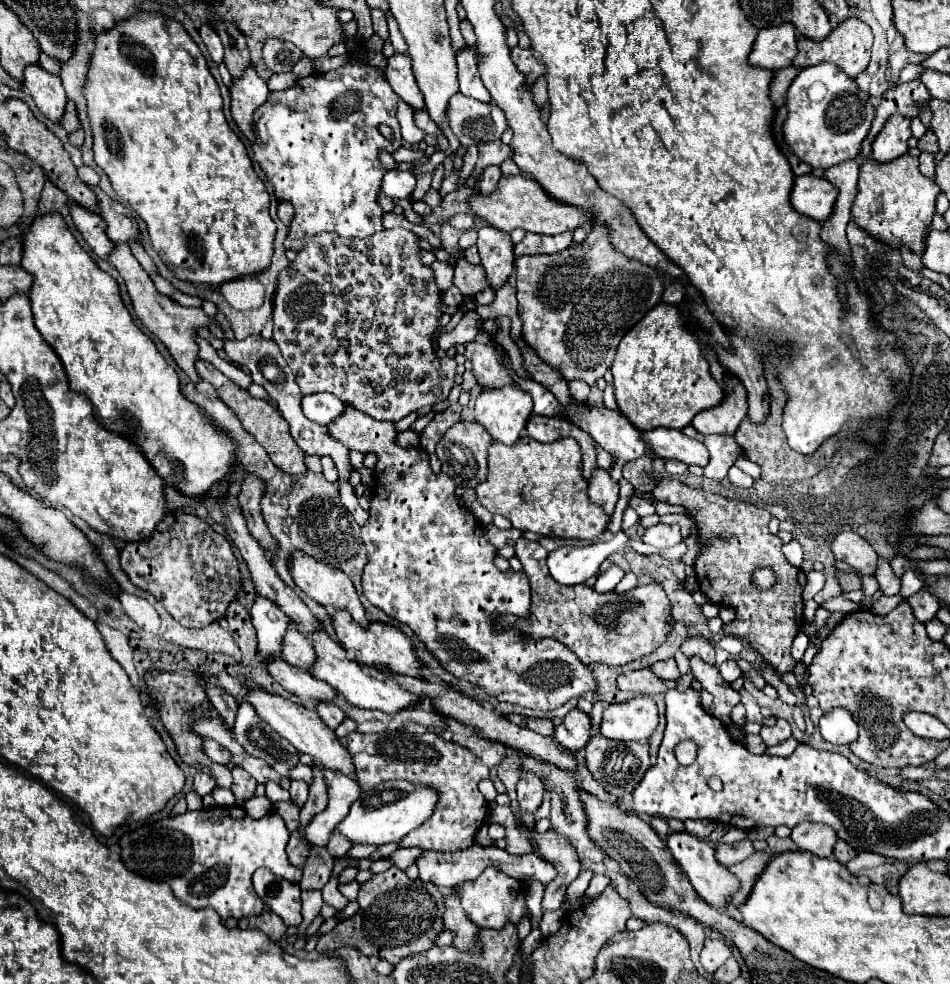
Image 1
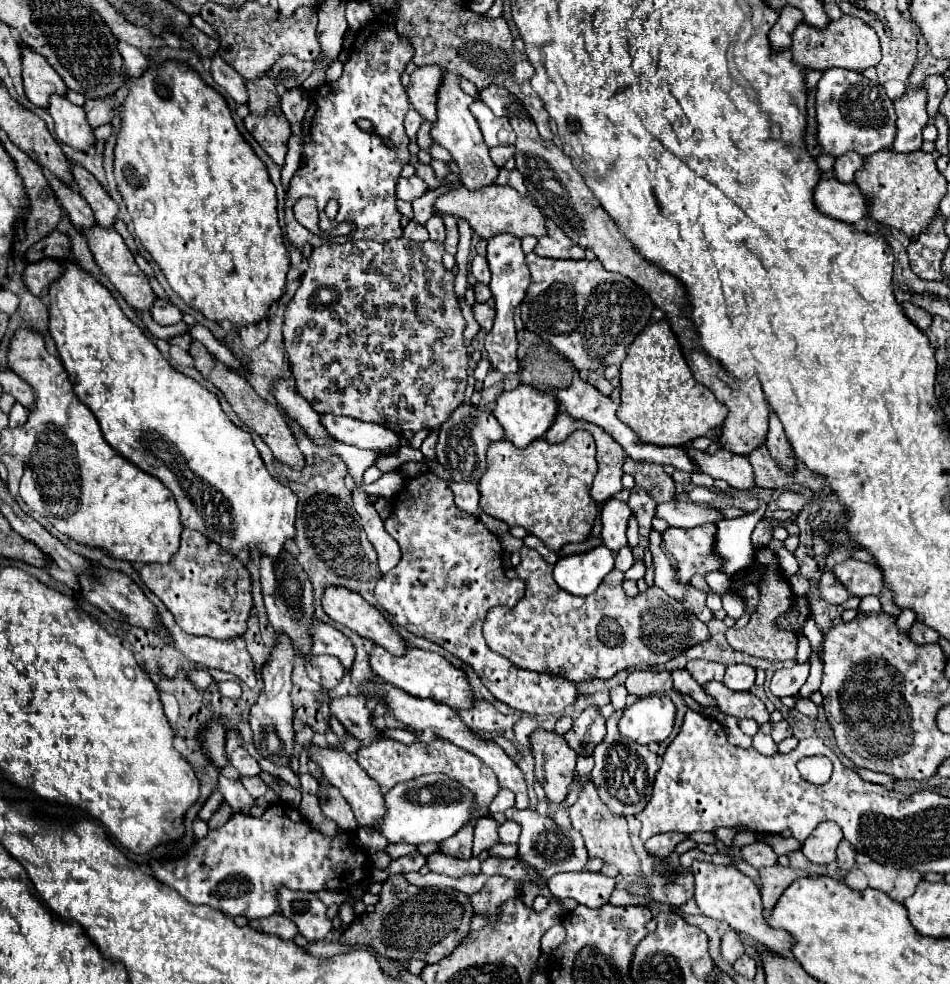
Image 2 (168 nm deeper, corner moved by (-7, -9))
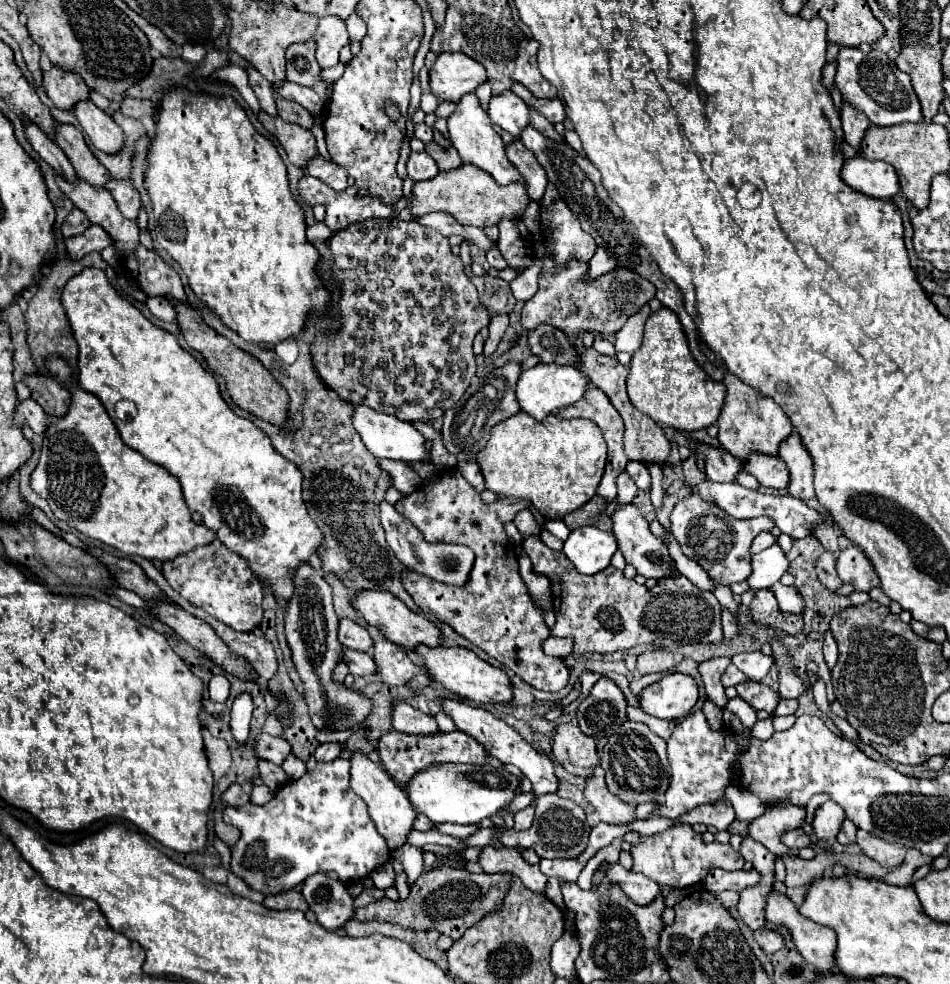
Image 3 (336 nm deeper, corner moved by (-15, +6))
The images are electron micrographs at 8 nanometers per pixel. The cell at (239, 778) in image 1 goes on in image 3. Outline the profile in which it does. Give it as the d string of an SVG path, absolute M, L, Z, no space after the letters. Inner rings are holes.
M259 760L257 766L259 766L259 780L261 780L263 784L267 784L273 792L277 792L277 790L287 782L285 772L281 770L281 766L271 764L271 762L267 762L267 760Z

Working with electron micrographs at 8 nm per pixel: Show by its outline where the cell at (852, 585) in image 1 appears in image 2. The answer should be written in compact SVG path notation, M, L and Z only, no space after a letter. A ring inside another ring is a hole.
M823 573L821 579L819 579L819 591L821 591L821 597L827 601L827 603L835 603L835 605L841 605L843 601L849 599L847 595L847 589L835 579L833 573Z

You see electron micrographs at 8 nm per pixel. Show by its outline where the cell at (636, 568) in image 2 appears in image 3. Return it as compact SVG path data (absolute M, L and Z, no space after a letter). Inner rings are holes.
M617 504L613 516L613 534L619 542L619 548L627 560L627 564L633 564L637 568L637 572L645 578L665 578L665 576L673 576L671 572L671 556L667 552L667 548L663 546L661 540L657 540L651 530L649 530L649 522L641 516L639 508L635 504Z

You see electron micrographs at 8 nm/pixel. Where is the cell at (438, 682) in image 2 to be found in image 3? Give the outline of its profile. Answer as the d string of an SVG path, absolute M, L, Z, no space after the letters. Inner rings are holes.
M415 646L413 650L423 658L423 668L429 674L429 678L439 684L441 688L451 690L453 694L459 694L465 700L473 700L477 704L495 704L495 702L509 702L513 698L509 678L503 670L487 664L481 660L475 652L461 648L461 646Z

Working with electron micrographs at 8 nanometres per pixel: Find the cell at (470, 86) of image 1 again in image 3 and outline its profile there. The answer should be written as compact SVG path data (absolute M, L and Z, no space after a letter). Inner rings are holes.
M513 84L511 88L519 98L523 98L531 110L539 112L541 116L545 116L551 122L563 122L565 120L565 106L559 98L535 98L523 84Z

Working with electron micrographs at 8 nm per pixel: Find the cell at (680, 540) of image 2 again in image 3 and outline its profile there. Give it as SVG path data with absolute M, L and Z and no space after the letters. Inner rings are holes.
M697 494L687 496L683 502L679 502L671 514L671 532L677 538L681 552L689 560L697 562L713 580L725 584L741 582L751 574L749 546L759 532L769 532L771 528L775 528L775 522L767 520L767 516L739 520L727 516L727 512L723 512L721 508L707 504Z

